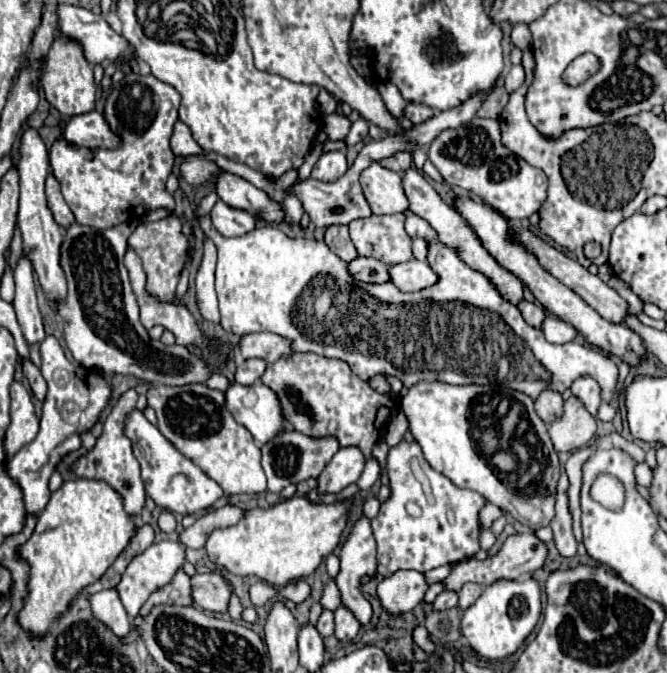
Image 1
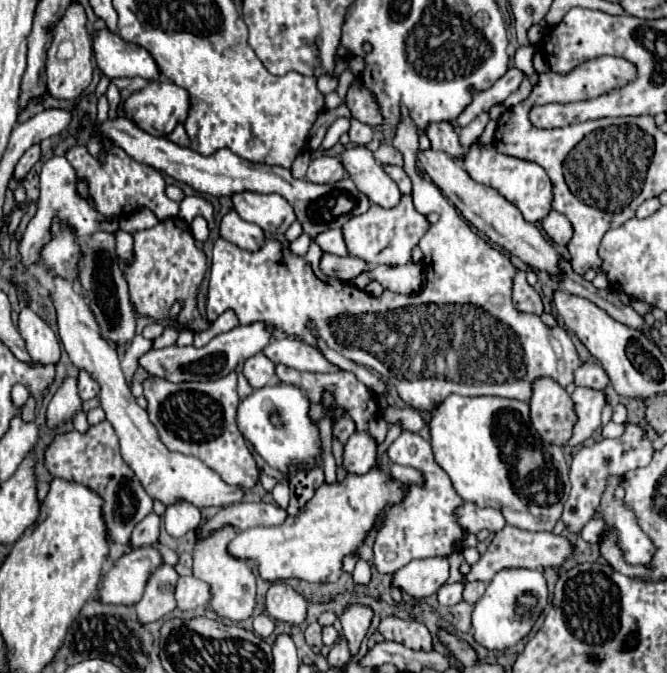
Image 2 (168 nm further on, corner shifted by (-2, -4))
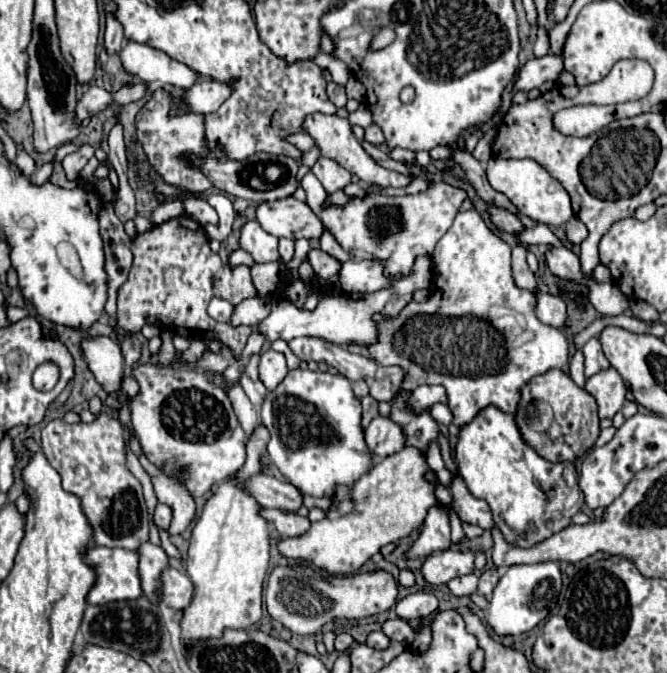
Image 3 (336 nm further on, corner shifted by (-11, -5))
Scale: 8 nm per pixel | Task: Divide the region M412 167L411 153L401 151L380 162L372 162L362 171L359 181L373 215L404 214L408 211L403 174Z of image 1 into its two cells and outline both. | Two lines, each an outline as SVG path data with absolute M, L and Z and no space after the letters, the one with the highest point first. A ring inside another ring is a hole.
M401 151L399 153L392 154L392 157L382 159L382 161L380 161L380 165L385 169L394 171L395 173L404 174L405 170L413 167L413 159L411 153Z
M372 162L360 175L360 184L373 215L404 214L409 201L403 185L403 174Z

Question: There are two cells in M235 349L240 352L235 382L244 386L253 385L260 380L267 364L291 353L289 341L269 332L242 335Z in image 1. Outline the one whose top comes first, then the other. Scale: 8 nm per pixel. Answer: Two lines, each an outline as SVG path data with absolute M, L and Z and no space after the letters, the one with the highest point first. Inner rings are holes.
M255 332L242 335L235 349L240 352L240 360L263 359L265 363L274 363L283 355L291 353L290 342L269 332Z
M253 358L238 361L235 371L235 382L240 385L253 385L260 380L266 370L267 363L263 359Z

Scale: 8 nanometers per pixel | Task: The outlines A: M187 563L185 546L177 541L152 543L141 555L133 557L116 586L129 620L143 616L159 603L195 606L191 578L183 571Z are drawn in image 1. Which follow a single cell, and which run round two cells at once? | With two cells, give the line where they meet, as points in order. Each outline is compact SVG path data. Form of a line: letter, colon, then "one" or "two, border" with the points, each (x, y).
A: two, border (182, 570), (147, 599), (139, 610), (140, 614)

